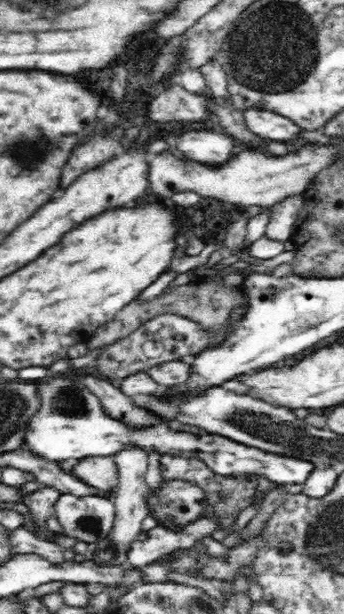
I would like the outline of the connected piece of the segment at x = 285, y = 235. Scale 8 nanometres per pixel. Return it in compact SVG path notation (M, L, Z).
M294 196L270 207L270 210L273 210L273 218L265 235L270 240L279 242L286 242L291 238L294 224L297 224L298 212L302 210L304 203L302 196Z

